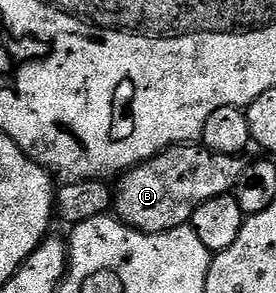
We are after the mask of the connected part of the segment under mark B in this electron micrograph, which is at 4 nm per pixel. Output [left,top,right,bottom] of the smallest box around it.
[113,144,246,234]

